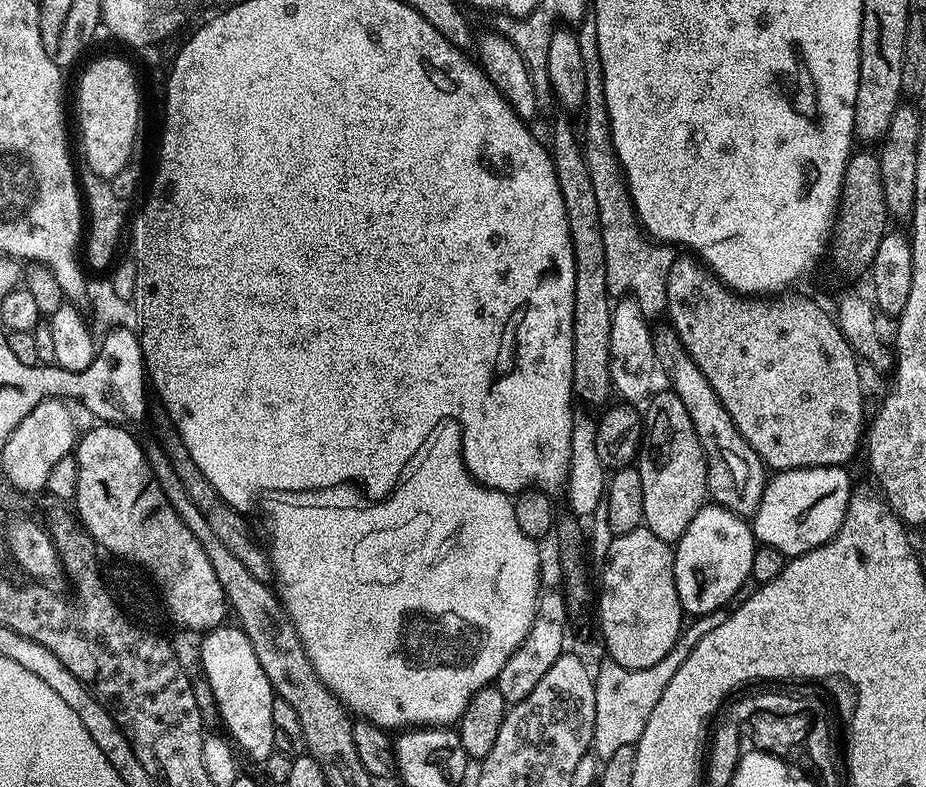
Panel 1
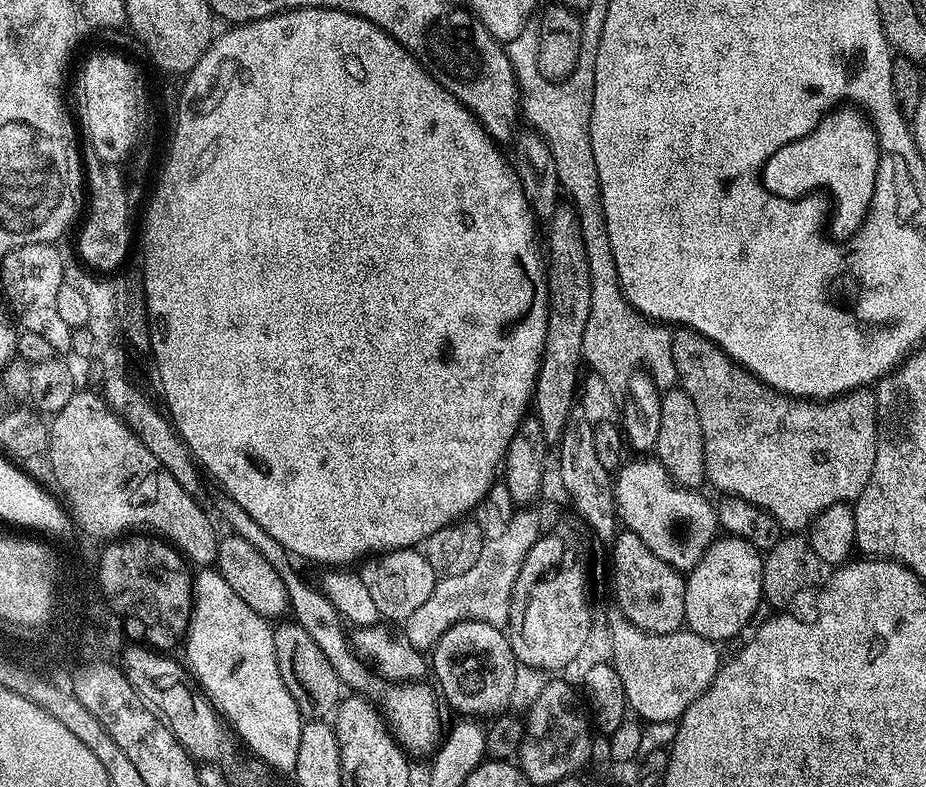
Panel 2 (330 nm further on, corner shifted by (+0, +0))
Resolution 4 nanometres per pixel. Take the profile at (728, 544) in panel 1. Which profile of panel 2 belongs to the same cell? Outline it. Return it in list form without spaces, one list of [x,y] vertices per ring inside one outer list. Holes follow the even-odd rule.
[[[729,535],[713,540],[703,558],[686,576],[684,622],[687,631],[713,642],[734,639],[749,626],[755,608],[762,602],[763,569],[764,556],[750,546],[750,542]]]

